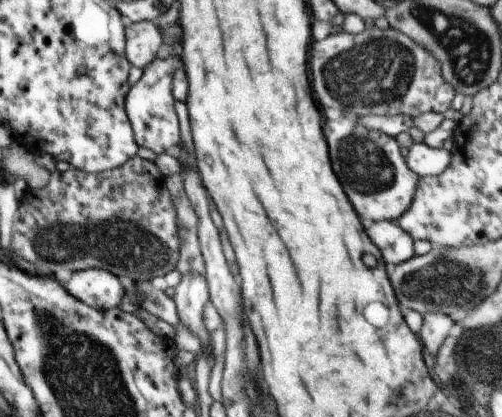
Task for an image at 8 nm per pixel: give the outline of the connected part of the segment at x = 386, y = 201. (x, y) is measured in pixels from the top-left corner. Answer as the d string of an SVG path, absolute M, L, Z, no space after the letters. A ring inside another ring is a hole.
M349 116L341 120L327 120L323 126L323 134L329 144L329 160L333 172L337 174L337 178L341 178L341 186L345 186L345 194L349 196L353 208L357 210L363 222L375 223L381 220L395 222L412 206L419 177L407 166L395 137L361 127L355 122L355 118Z

